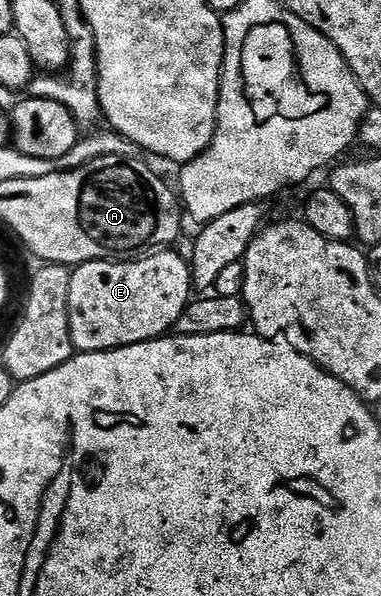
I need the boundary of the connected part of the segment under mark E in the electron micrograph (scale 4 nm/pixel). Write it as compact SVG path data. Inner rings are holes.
M157 251L130 261L88 261L72 269L70 279L70 335L73 350L97 353L154 341L175 330L182 311L194 293L192 271L176 251Z

